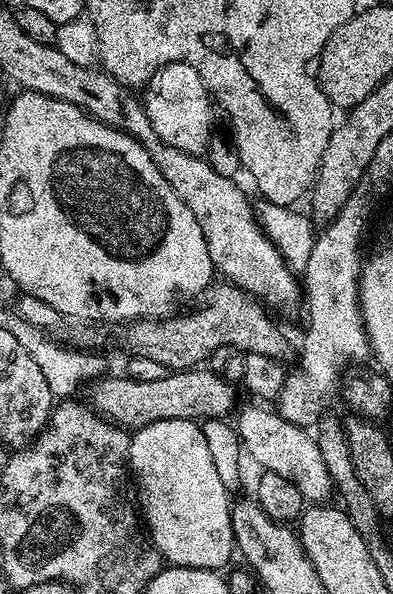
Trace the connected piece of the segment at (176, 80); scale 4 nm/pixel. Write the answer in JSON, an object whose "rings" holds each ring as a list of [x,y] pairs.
{"rings":[[[164,64],[154,71],[149,83],[144,85],[143,107],[155,134],[167,142],[167,146],[175,146],[175,150],[183,150],[192,156],[204,157],[209,145],[209,134],[214,131],[212,108],[214,101],[209,95],[203,78],[190,64]]]}

